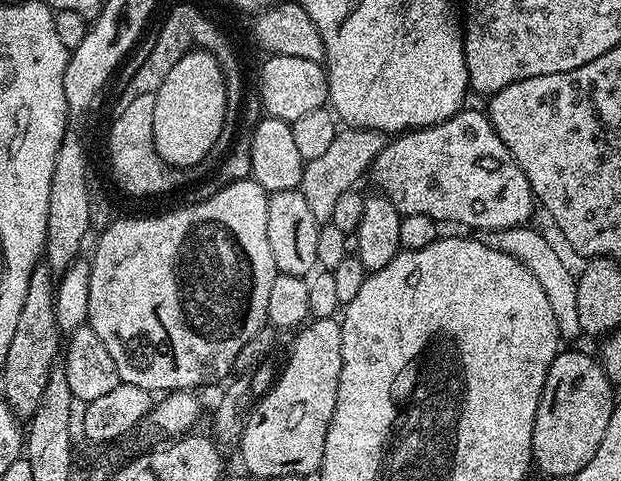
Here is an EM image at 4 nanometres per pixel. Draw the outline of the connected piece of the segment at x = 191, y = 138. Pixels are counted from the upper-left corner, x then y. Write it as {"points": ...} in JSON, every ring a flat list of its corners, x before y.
{"points":[[210,51,184,53,154,92,152,133,156,153,168,165,194,169,210,155,226,127,226,78]]}

